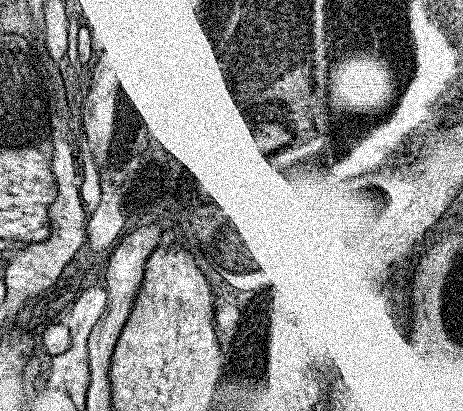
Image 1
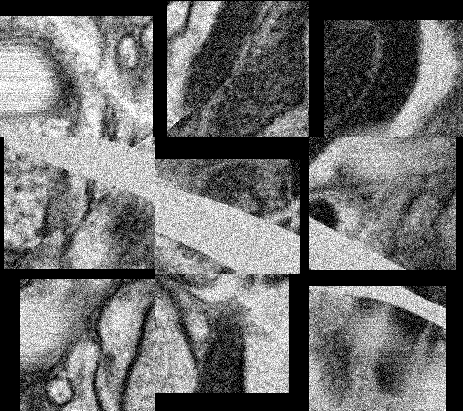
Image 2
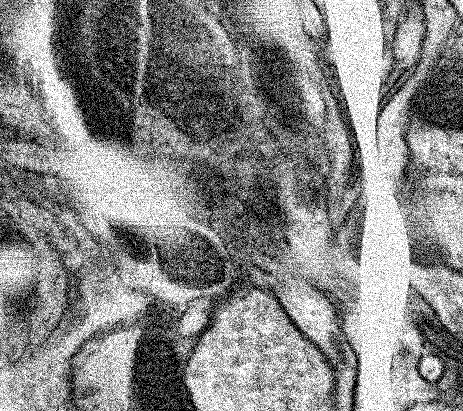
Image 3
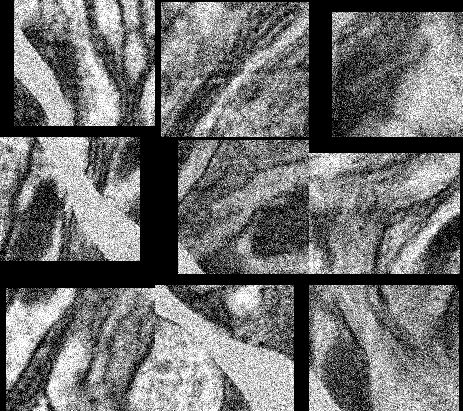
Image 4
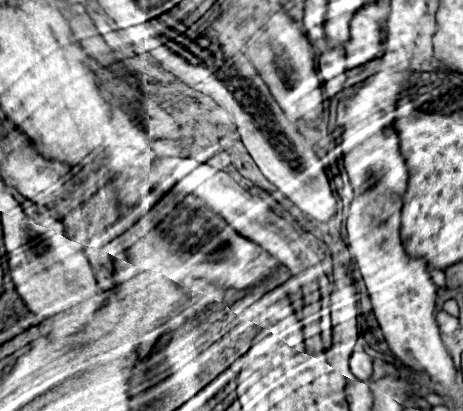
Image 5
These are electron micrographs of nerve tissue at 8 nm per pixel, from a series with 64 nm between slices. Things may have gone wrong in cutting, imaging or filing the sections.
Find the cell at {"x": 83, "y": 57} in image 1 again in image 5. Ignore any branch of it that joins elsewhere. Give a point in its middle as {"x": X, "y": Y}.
{"x": 316, "y": 3}

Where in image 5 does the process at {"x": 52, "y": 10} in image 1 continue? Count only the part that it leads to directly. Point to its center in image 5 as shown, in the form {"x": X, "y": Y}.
{"x": 366, "y": 40}

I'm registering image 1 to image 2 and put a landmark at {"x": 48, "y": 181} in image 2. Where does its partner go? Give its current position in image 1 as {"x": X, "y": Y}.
{"x": 40, "y": 189}

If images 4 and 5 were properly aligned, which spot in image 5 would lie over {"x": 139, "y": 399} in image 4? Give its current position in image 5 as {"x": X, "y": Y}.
{"x": 336, "y": 384}

